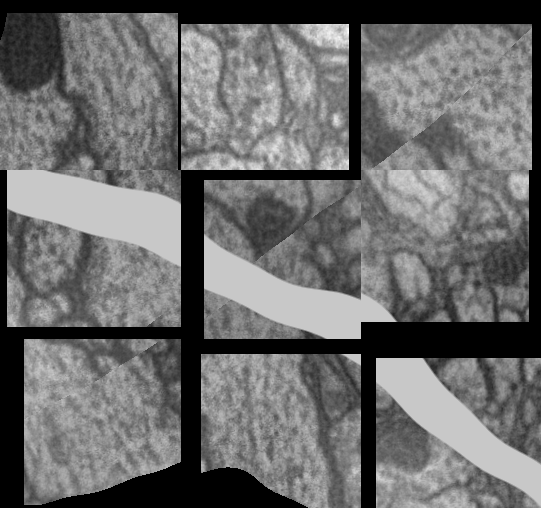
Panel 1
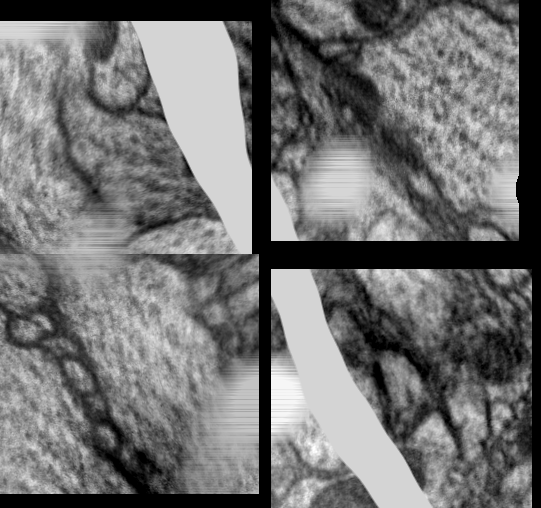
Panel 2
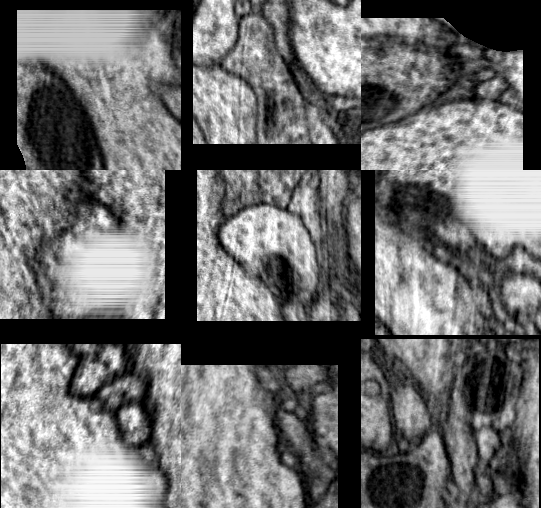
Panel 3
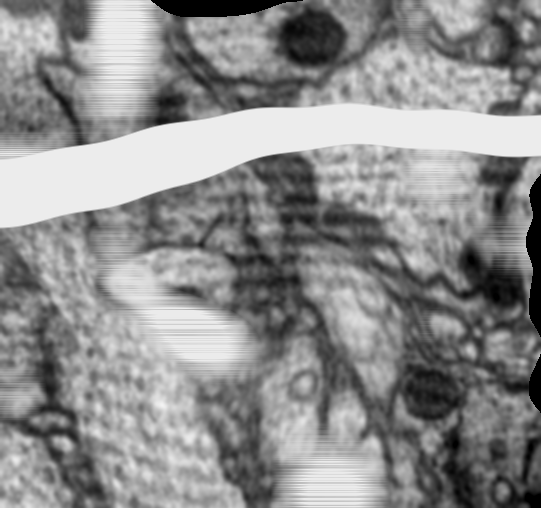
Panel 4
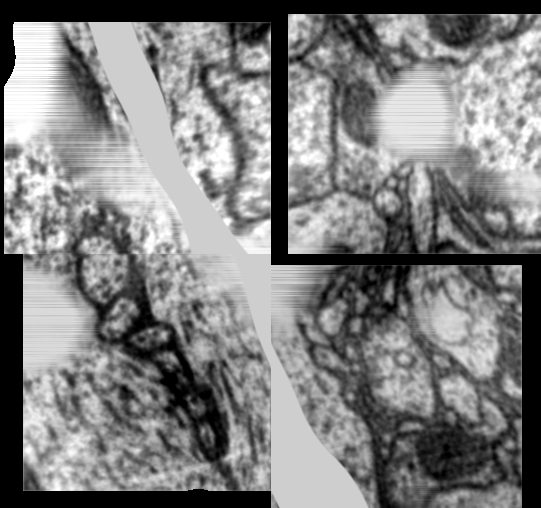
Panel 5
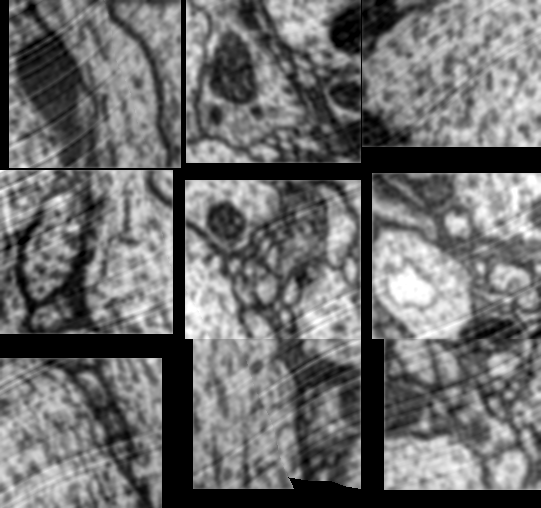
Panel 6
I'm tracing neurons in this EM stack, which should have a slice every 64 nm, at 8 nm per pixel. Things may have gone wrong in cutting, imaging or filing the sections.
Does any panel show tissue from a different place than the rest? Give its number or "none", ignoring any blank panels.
none

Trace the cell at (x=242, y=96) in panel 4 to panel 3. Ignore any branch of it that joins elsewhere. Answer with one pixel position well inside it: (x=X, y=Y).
(x=341, y=104)

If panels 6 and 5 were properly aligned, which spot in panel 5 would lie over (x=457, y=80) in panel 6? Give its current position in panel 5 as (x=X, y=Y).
(x=527, y=118)

